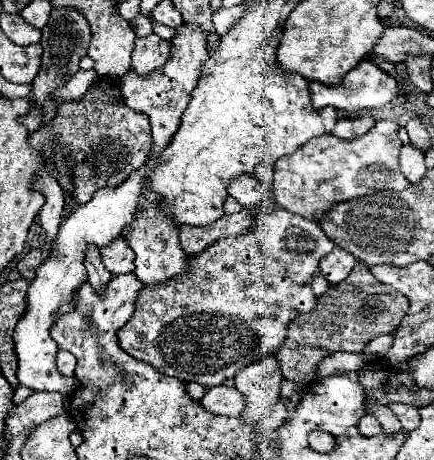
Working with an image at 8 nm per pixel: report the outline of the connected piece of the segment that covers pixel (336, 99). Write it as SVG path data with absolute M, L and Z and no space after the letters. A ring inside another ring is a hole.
M362 60L356 68L352 68L344 76L344 82L336 88L328 88L324 84L310 82L310 90L312 90L312 106L314 108L334 106L336 110L346 110L346 112L362 112L362 110L370 110L370 108L380 108L380 106L386 106L392 100L396 100L400 94L398 82L392 76L388 76L384 70L380 70L372 60Z

